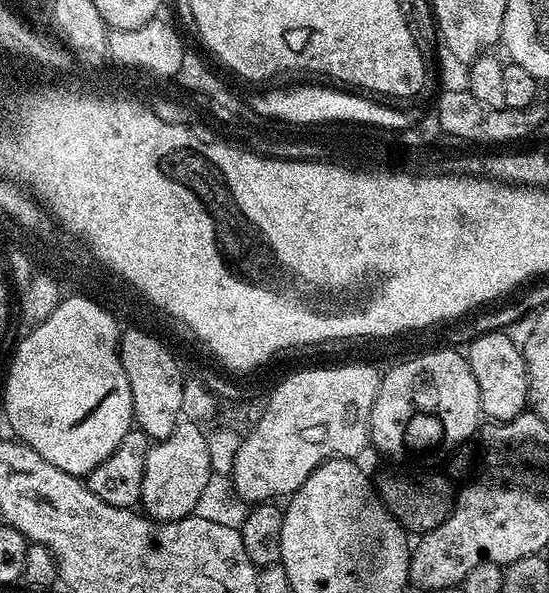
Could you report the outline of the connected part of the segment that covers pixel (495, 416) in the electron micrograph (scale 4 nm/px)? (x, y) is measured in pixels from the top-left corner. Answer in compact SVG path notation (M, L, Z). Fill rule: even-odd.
M484 330L481 336L472 340L466 351L466 359L474 374L474 382L478 382L478 398L480 411L489 421L509 420L522 414L529 407L528 375L526 362L519 343L516 344L504 330Z

